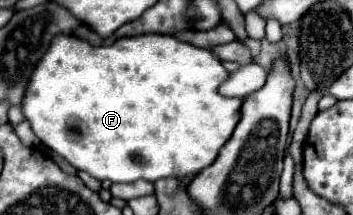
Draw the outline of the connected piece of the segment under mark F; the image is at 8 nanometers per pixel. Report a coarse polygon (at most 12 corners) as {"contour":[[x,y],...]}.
{"contour":[[59,34],[23,114],[97,180],[211,166],[243,100],[213,52]]}

